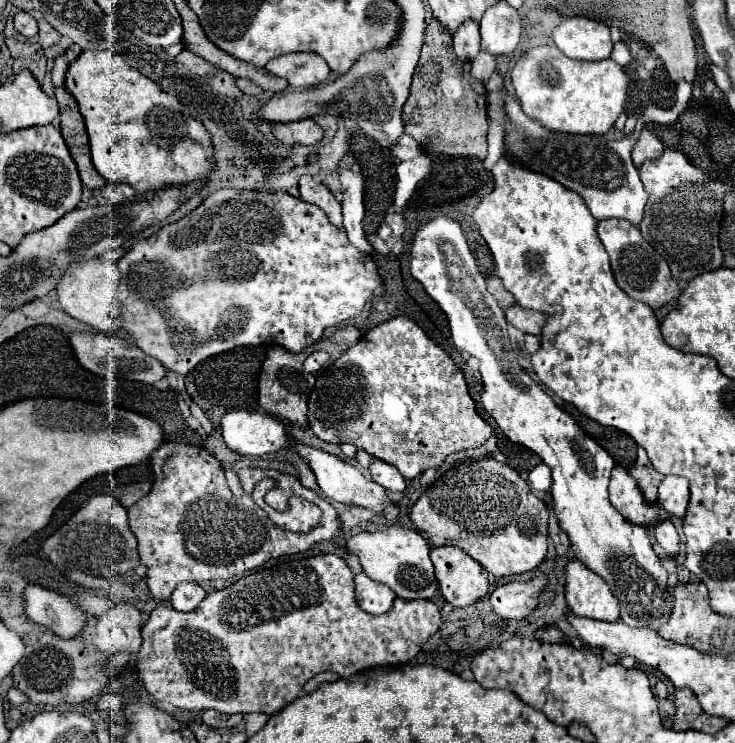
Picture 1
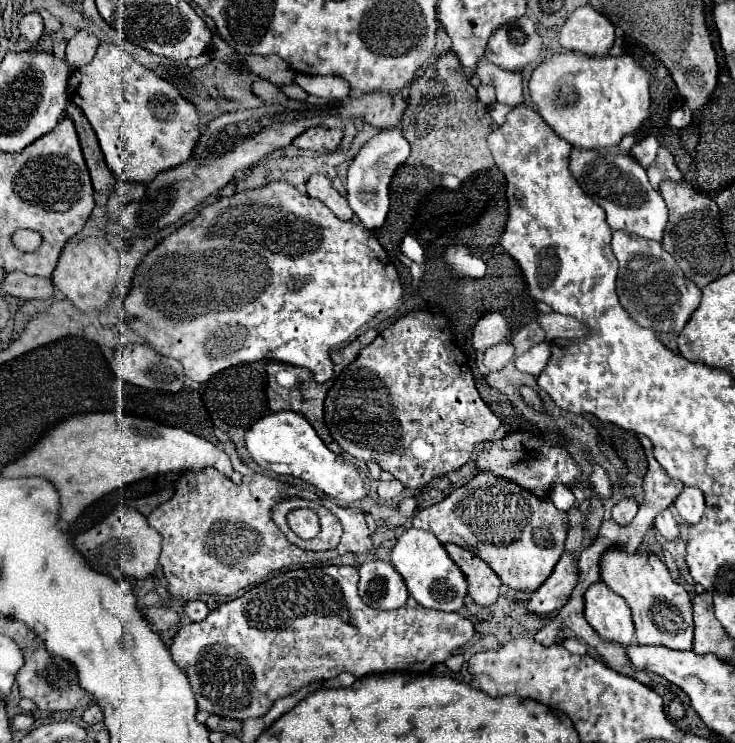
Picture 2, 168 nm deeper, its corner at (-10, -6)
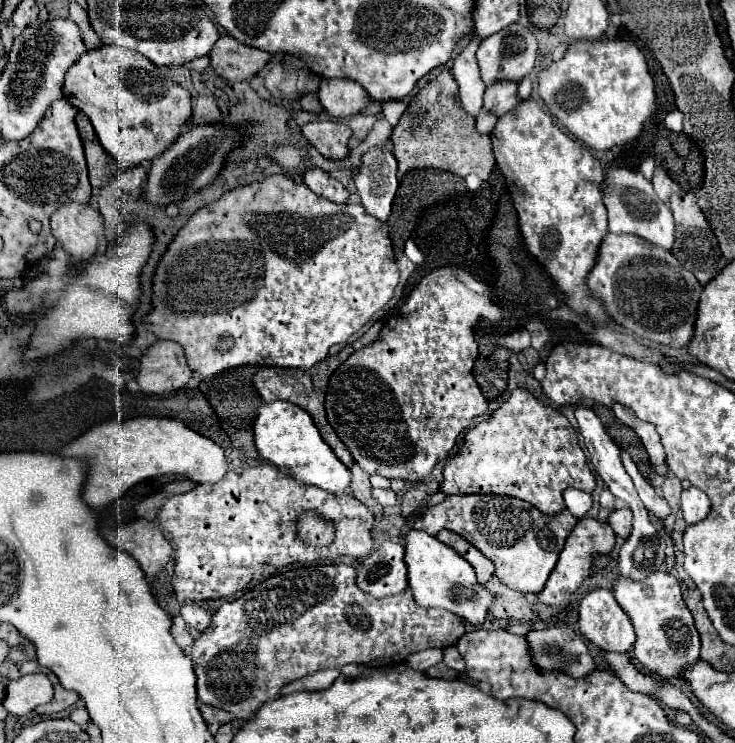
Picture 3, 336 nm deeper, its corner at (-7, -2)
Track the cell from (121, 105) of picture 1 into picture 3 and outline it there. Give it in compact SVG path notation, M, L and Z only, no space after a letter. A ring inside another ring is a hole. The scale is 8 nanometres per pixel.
M101 45L97 49L91 49L81 55L77 63L73 63L65 75L63 95L69 103L73 103L89 117L101 145L121 163L121 167L133 167L145 159L161 155L161 151L175 143L175 137L183 131L183 125L191 115L191 95L187 89L171 81L167 67L157 67L137 51L113 45Z

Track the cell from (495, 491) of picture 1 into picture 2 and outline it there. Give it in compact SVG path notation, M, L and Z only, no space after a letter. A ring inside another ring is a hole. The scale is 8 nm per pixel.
M492 471L478 473L440 503L420 511L412 525L434 533L442 545L454 543L472 551L490 565L504 585L520 591L536 591L548 579L564 553L568 533L566 513L556 509L550 499L530 495L528 489Z

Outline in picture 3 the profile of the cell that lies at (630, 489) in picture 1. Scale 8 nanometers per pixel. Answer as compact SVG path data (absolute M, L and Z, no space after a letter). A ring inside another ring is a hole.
M629 507L615 509L609 517L609 525L613 527L615 535L621 539L627 539L631 535L631 523L633 523L633 515L631 515Z

